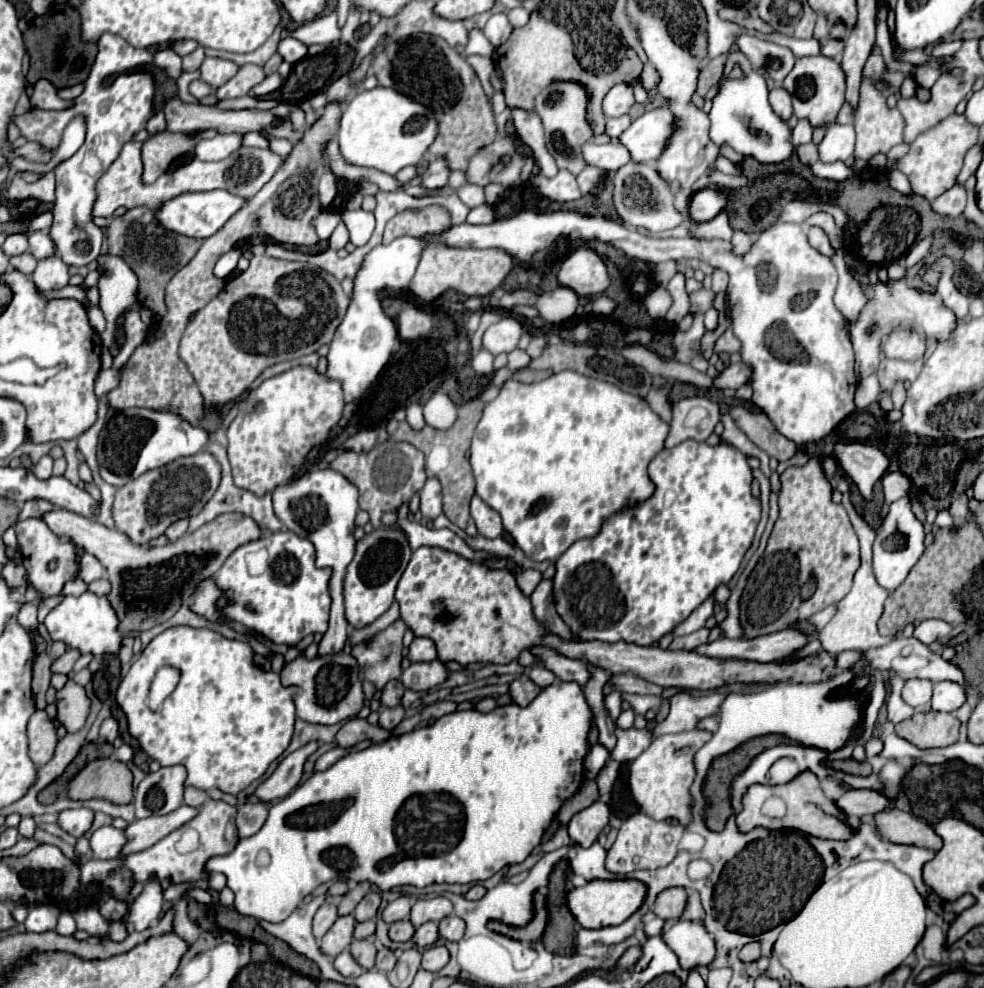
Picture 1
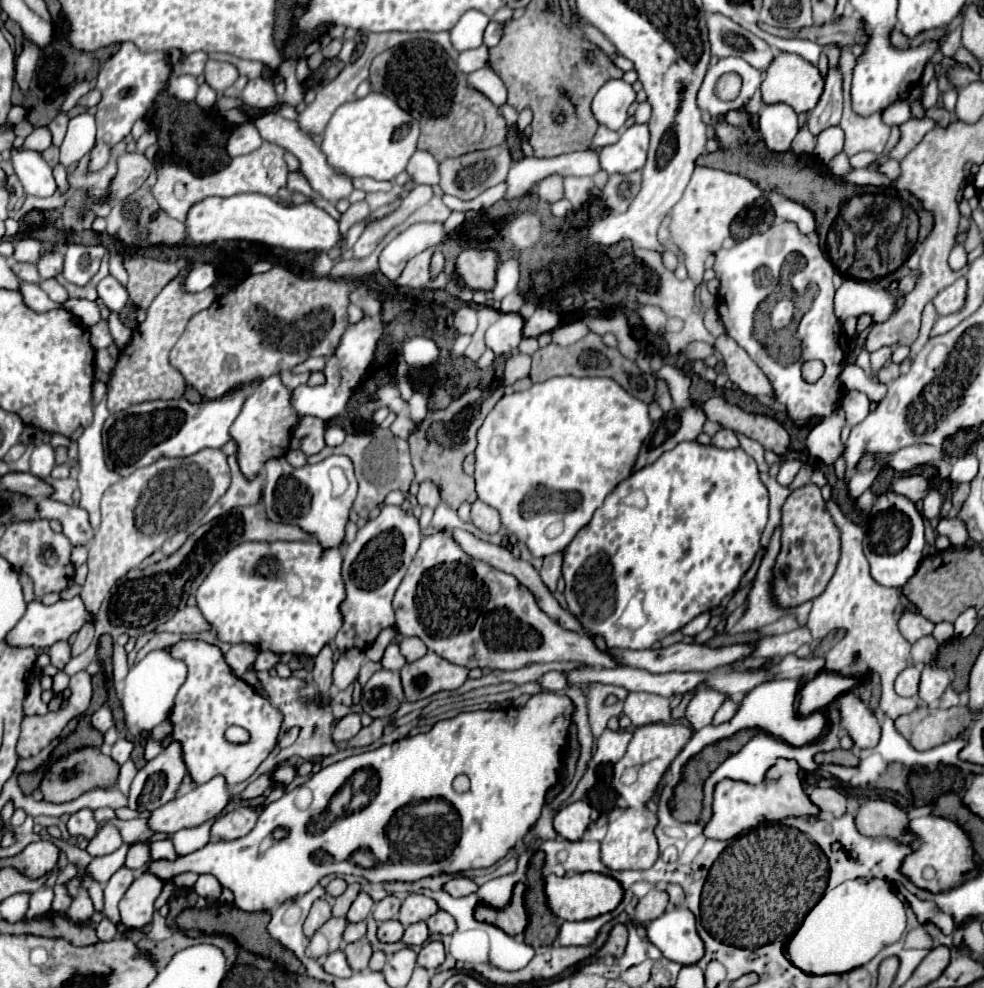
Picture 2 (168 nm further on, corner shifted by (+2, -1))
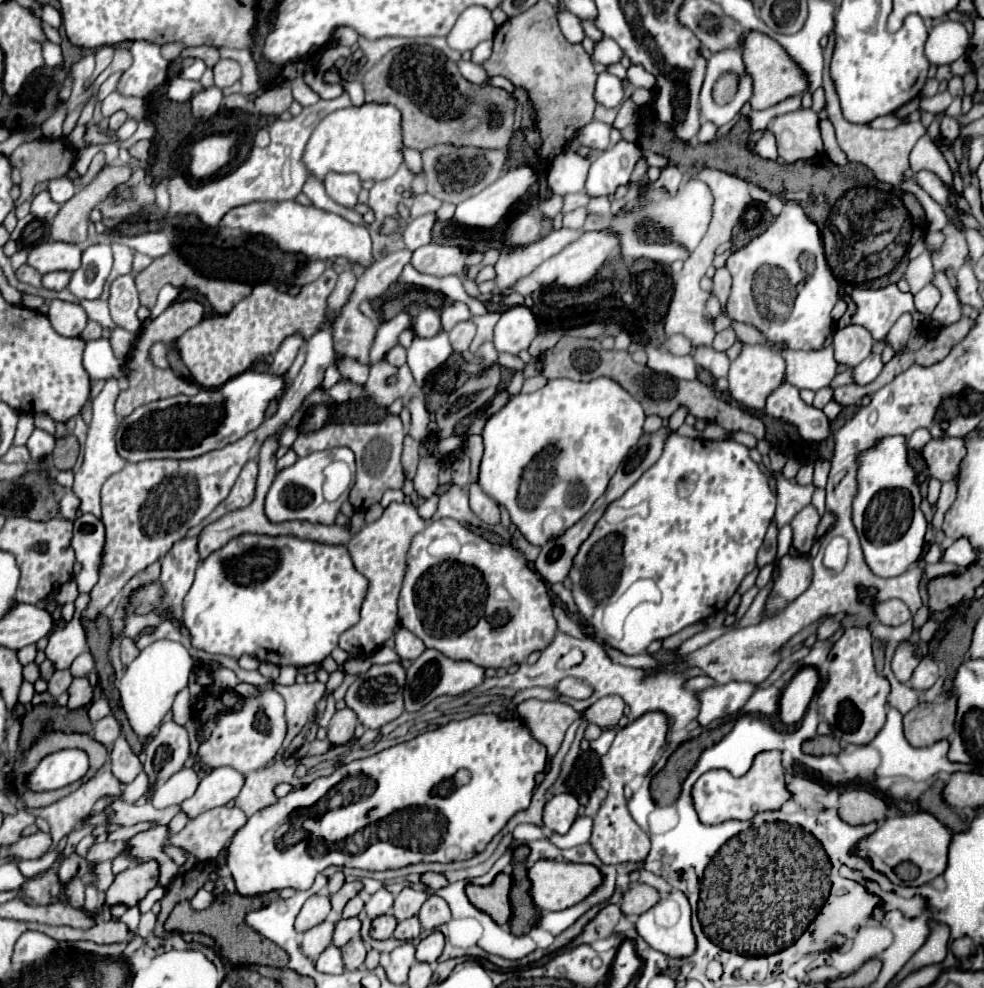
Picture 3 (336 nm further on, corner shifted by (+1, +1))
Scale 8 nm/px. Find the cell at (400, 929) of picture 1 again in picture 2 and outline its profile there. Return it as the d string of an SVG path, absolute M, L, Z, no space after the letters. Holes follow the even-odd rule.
M388 920L378 926L378 940L380 942L398 942L404 934L404 926L398 920Z

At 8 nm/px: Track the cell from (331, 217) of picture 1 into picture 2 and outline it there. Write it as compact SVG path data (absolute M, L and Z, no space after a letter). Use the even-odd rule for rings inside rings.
M238 194L232 198L206 198L188 212L188 238L196 244L216 240L248 240L294 252L328 252L340 242L338 222L322 208L306 202L284 206L264 194Z

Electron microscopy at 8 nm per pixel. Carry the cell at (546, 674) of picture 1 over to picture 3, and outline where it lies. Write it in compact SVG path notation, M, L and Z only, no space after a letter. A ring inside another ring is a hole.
M563 678L555 690L563 696L571 696L571 698L579 698L579 700L587 698L591 694L591 688L577 678Z

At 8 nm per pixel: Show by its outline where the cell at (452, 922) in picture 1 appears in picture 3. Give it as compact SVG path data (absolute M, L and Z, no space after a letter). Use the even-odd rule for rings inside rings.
M429 896L429 900L419 910L419 920L425 930L435 930L451 920L451 910L441 896Z

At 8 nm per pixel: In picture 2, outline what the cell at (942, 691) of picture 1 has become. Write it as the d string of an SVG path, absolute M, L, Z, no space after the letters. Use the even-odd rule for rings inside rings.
M926 664L922 670L922 678L920 678L920 686L918 686L918 694L926 704L936 704L936 700L942 696L942 692L946 690L946 686L950 684L950 678L946 674L944 668Z

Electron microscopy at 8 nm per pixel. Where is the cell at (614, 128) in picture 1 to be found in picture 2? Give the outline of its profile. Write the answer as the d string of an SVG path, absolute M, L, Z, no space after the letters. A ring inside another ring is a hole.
M598 126L592 144L594 144L594 148L604 148L604 146L608 146L608 144L618 142L618 138L620 138L618 132L614 132L614 130L606 128L606 126Z

